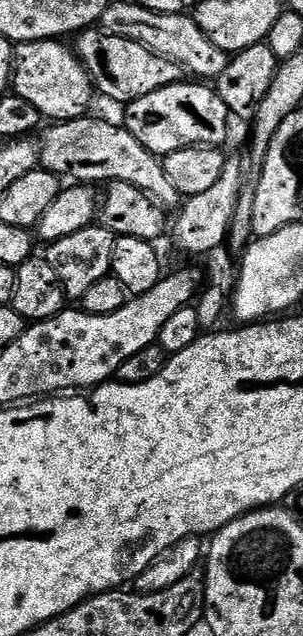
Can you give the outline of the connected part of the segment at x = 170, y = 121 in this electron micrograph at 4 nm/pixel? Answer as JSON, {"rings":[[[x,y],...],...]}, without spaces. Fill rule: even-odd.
{"rings":[[[194,83],[198,85],[173,85],[164,87],[160,91],[152,91],[152,95],[144,95],[144,99],[136,99],[125,106],[125,129],[140,143],[149,153],[165,155],[175,153],[181,149],[191,149],[193,145],[208,145],[211,147],[225,146],[226,132],[230,129],[232,114],[220,99],[217,88],[206,83]]]}

